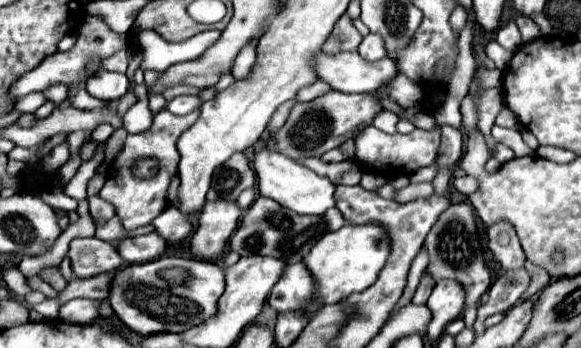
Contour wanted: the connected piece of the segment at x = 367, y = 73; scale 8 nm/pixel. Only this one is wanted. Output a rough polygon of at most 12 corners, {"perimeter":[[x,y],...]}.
{"perimeter":[[318,51],[318,79],[340,93],[374,93],[398,73],[392,59]]}

